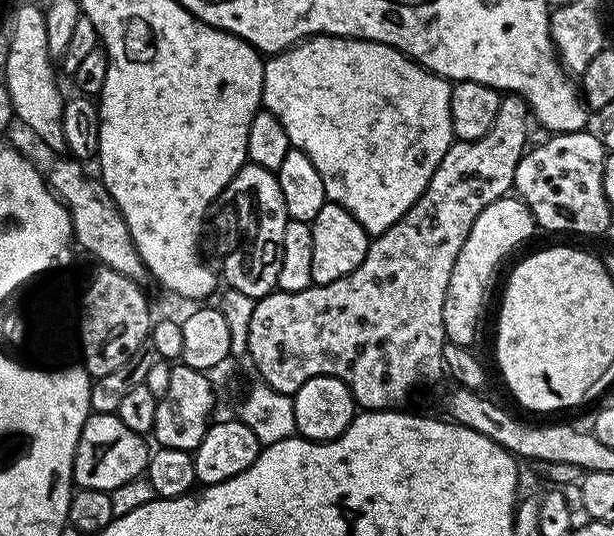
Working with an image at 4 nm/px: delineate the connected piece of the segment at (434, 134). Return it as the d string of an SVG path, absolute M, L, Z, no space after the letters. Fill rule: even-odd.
M312 36L309 40L300 40L298 44L287 48L284 52L276 52L263 65L263 98L262 107L285 126L285 134L289 134L291 147L301 150L313 162L317 174L321 174L321 182L325 182L325 194L330 203L341 206L361 222L361 226L372 237L389 230L400 220L421 198L421 194L429 186L429 178L433 178L433 170L445 158L449 146L453 143L451 134L451 85L452 81L438 76L421 64L416 64L410 56L399 52L388 44L378 44L372 40L352 40L345 36Z

